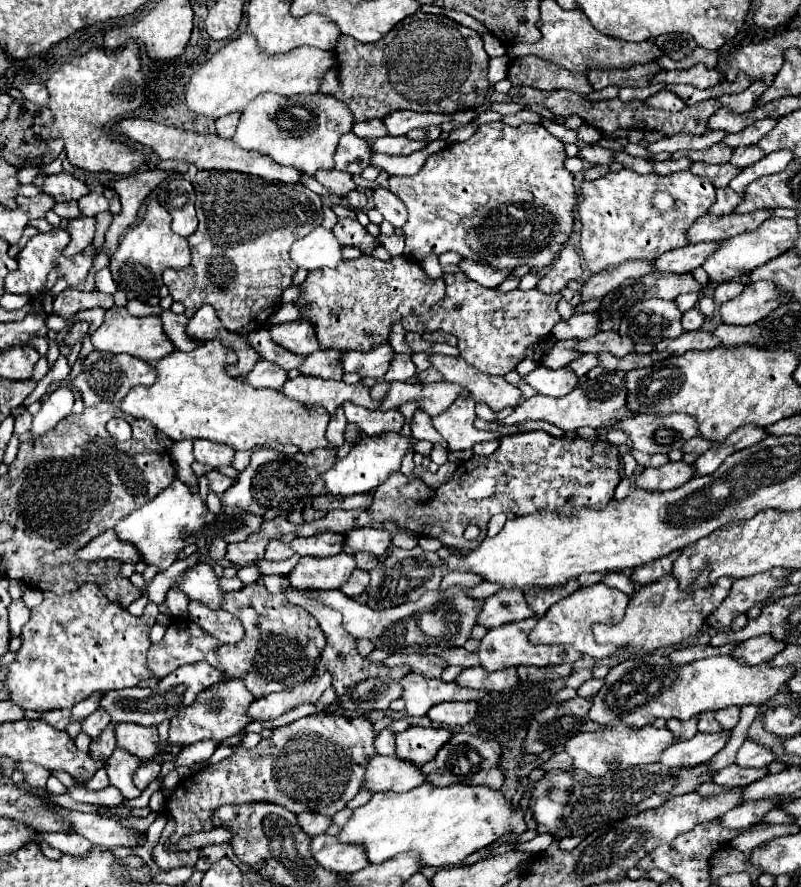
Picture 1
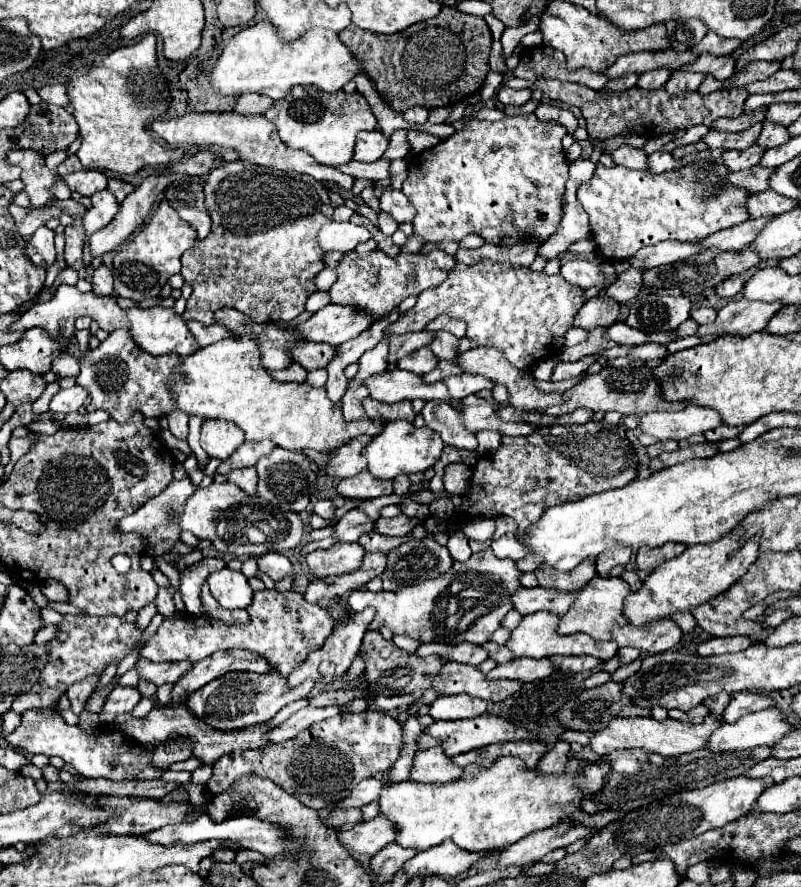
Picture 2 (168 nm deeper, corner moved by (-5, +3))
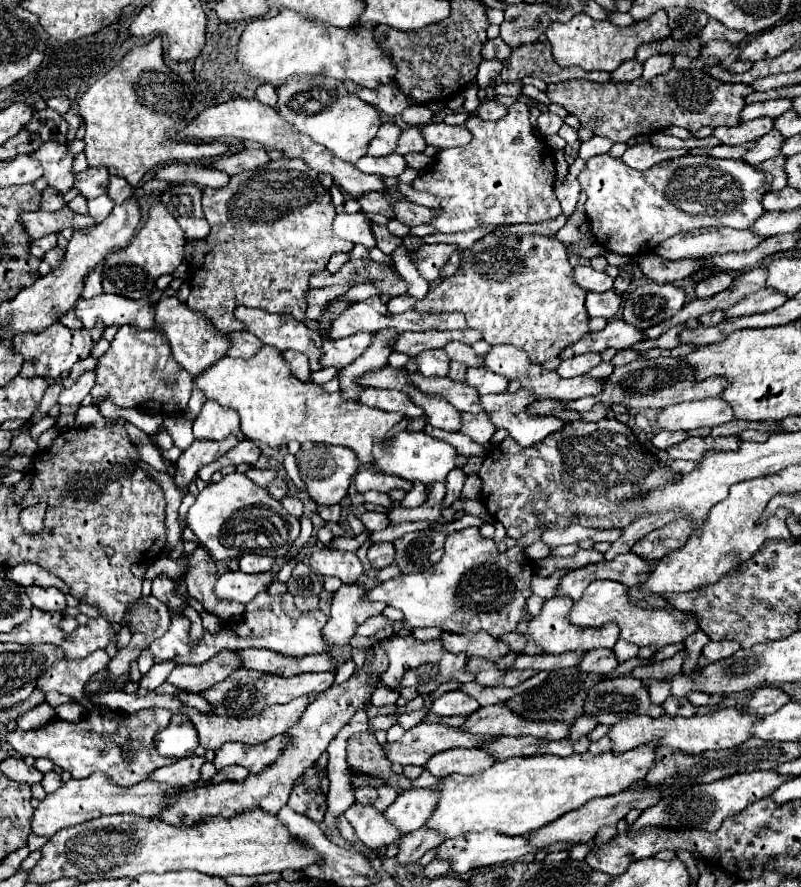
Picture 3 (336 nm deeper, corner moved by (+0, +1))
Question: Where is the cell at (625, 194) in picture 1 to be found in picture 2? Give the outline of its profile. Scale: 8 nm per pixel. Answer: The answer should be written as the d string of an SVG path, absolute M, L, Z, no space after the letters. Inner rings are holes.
M598 162L598 168L594 170L592 180L588 180L586 184L582 184L578 188L578 200L584 206L584 210L590 216L590 228L592 228L592 238L598 244L598 254L610 260L628 260L630 256L634 256L634 252L638 252L644 246L652 246L658 244L662 240L680 240L680 242L688 242L688 240L704 240L706 236L730 228L734 224L740 224L744 220L750 218L750 214L746 212L746 196L750 196L750 192L742 192L742 188L734 188L734 184L726 184L726 176L728 176L728 168L724 164L706 164L706 166L684 166L676 172L664 172L664 174L652 174L652 172L642 172L642 170L630 170L624 166L612 166L606 168ZM702 168L714 176L714 190L710 190L710 194L706 194L702 190L702 180L698 178L698 174L702 172Z

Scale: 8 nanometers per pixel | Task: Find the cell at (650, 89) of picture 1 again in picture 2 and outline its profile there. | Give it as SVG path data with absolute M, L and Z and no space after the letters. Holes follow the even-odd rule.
M656 68L656 70L640 74L638 86L646 88L646 90L658 90L658 88L662 88L666 84L668 78L670 78L670 70L668 68Z

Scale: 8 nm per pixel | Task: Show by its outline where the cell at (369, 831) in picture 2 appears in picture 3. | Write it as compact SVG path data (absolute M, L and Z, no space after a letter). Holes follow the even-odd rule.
M407 790L401 792L383 814L401 834L409 834L425 824L433 802L437 802L437 798L433 798L431 790Z

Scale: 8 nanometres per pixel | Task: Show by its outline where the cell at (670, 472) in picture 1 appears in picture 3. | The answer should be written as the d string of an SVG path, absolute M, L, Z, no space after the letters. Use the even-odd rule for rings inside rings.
M725 436L725 438L687 438L683 442L679 442L677 446L671 446L667 450L667 456L671 460L683 458L683 460L693 460L697 462L697 458L701 458L701 454L709 452L709 450L737 450L739 446L739 438L737 436Z

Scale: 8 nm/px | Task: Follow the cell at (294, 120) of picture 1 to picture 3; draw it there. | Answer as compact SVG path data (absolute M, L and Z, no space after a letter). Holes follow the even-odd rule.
M293 78L293 82L281 86L277 94L279 100L275 110L291 128L311 136L333 156L349 164L365 156L369 142L375 138L381 126L379 112L373 106L361 102L357 96L349 94L347 88L333 78Z

